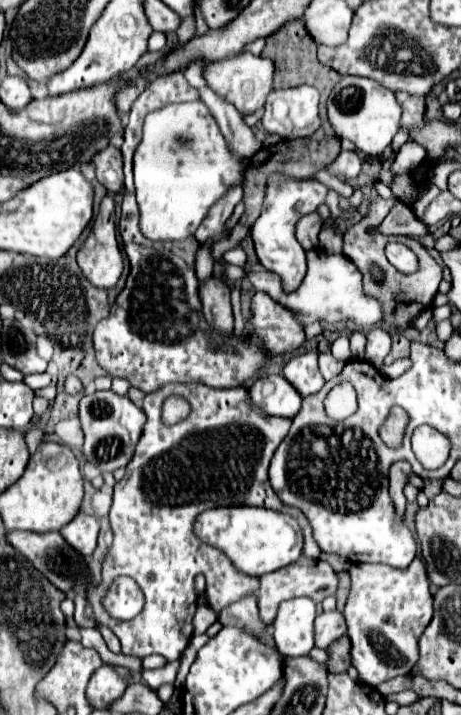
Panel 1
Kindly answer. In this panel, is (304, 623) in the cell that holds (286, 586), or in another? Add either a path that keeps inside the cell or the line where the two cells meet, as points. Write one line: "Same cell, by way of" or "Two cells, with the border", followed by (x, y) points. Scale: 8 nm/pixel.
Two cells, with the border (271, 626), (276, 618), (280, 603), (284, 601), (298, 597), (309, 597), (314, 603), (319, 605)

